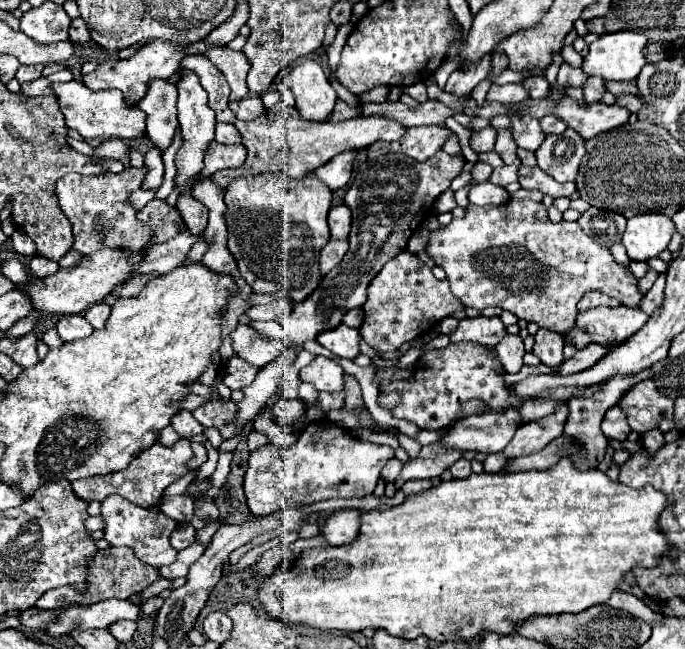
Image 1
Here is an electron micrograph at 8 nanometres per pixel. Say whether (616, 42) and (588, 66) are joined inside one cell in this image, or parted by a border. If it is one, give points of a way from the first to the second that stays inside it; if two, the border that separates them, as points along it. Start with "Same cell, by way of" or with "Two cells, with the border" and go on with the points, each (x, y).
Same cell, by way of (595, 63)

